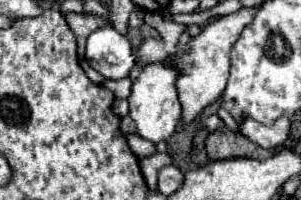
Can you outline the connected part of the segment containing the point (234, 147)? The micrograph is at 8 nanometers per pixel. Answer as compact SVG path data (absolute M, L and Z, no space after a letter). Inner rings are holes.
M228 127L218 129L208 135L206 151L212 161L218 159L232 159L232 157L254 157L254 159L268 159L274 155L274 149L262 149L260 145L252 143L248 137L230 131Z

